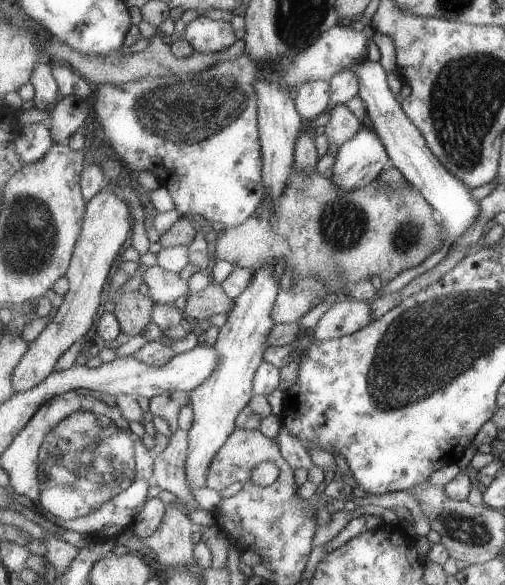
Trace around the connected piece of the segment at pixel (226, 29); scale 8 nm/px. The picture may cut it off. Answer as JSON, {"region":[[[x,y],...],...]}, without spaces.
{"region":[[[198,16],[184,26],[182,37],[187,39],[196,51],[214,55],[227,50],[235,44],[237,36],[228,22],[221,19],[211,20]]]}

